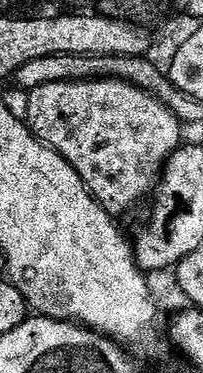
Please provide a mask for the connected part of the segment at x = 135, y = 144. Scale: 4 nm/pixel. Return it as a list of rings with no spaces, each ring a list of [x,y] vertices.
[[[99,79],[96,81],[57,81],[44,83],[44,87],[29,90],[28,122],[31,133],[55,149],[68,164],[74,168],[76,175],[86,184],[86,190],[100,203],[105,213],[115,219],[122,219],[129,209],[134,209],[142,200],[155,192],[158,179],[166,160],[183,144],[183,122],[168,111],[168,107],[151,93],[145,93],[140,87],[130,85],[127,81]]]

